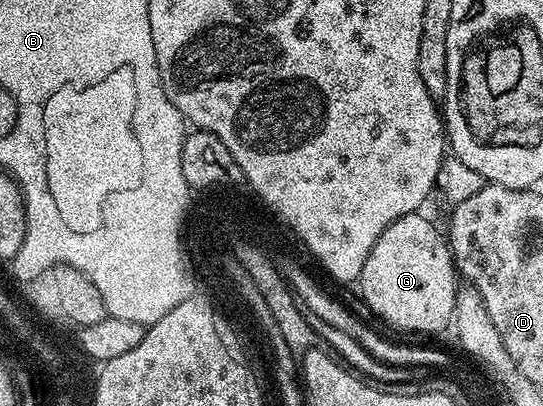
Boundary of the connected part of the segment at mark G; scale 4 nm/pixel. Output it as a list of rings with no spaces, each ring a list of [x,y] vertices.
[[[417,211],[406,215],[405,217],[400,217],[394,223],[390,223],[386,227],[386,231],[382,231],[382,235],[378,239],[378,243],[374,243],[374,247],[370,251],[370,255],[366,259],[366,263],[362,267],[360,272],[360,279],[358,282],[358,288],[360,288],[360,293],[364,296],[364,301],[381,317],[384,321],[389,321],[389,326],[395,327],[397,329],[408,329],[412,333],[426,333],[429,335],[436,335],[439,329],[449,328],[450,322],[453,320],[456,311],[456,290],[458,288],[458,274],[456,271],[456,265],[452,262],[452,250],[448,247],[448,242],[446,240],[445,234],[440,233],[423,217],[423,212]]]

